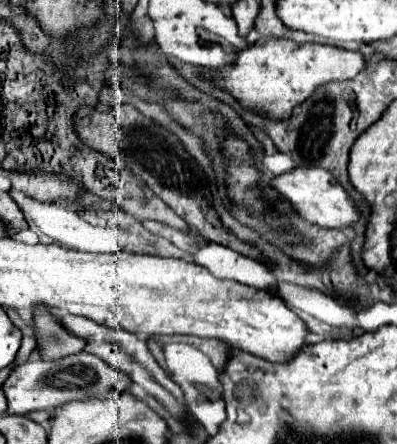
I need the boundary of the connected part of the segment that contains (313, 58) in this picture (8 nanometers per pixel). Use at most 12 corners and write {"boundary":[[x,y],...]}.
{"boundary":[[270,39],[208,71],[244,107],[290,117],[312,89],[352,79],[358,51]]}

